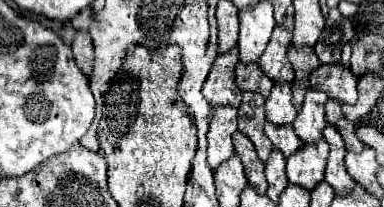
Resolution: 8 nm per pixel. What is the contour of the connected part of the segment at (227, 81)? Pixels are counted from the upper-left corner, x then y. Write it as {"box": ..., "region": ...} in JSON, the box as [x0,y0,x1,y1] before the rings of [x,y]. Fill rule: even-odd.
{"box":[203,47,241,107],"region":[[[233,47],[227,53],[217,55],[209,77],[203,85],[203,95],[211,105],[233,105],[239,107],[241,91],[235,85],[235,65],[239,63],[239,51]]]}

